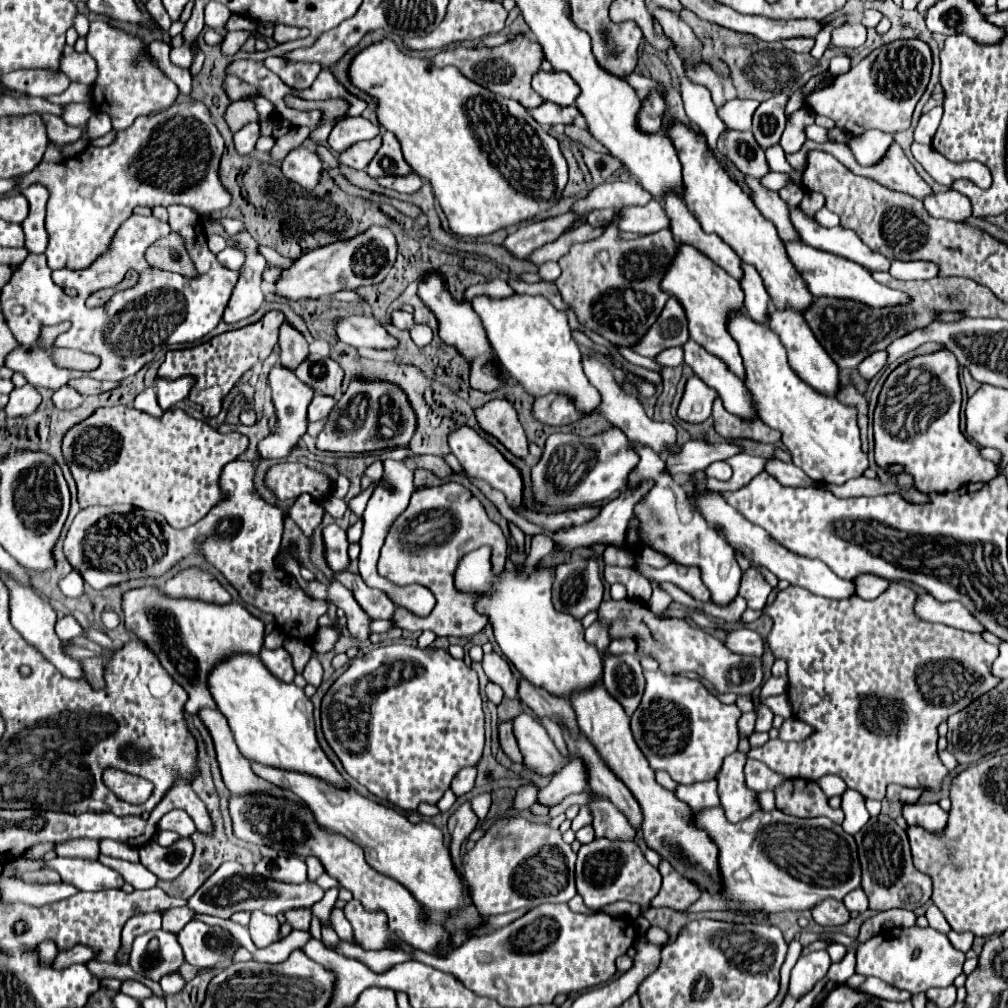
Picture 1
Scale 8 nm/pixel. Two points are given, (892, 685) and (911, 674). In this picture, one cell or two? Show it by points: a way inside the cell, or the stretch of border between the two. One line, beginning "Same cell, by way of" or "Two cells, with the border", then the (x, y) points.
Same cell, by way of (897, 684)

